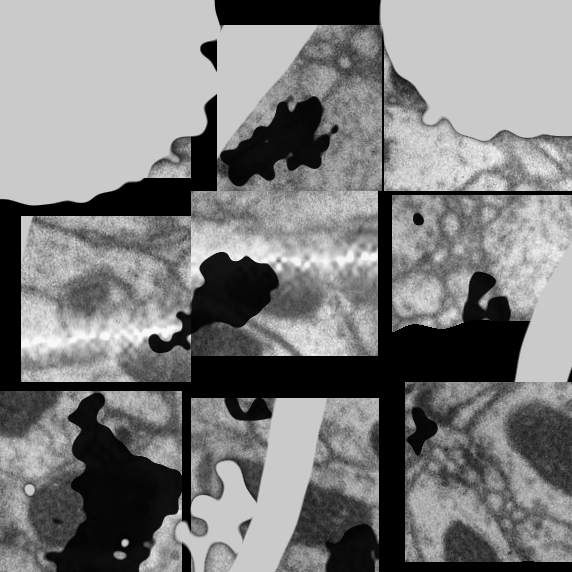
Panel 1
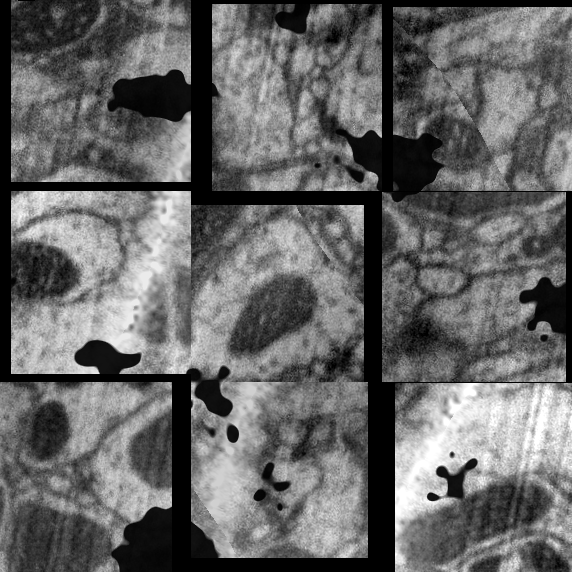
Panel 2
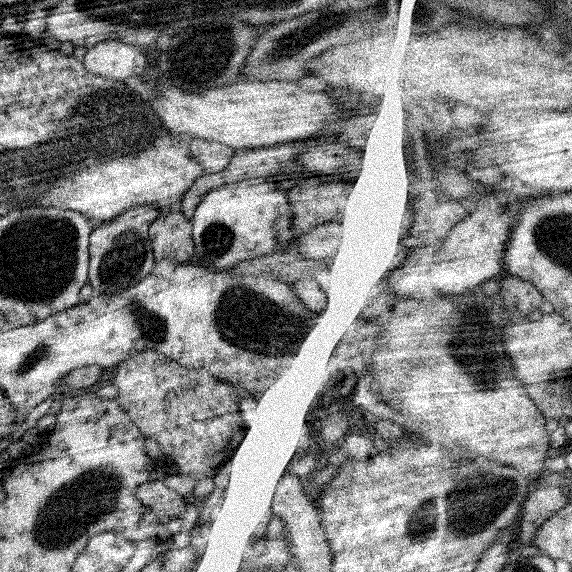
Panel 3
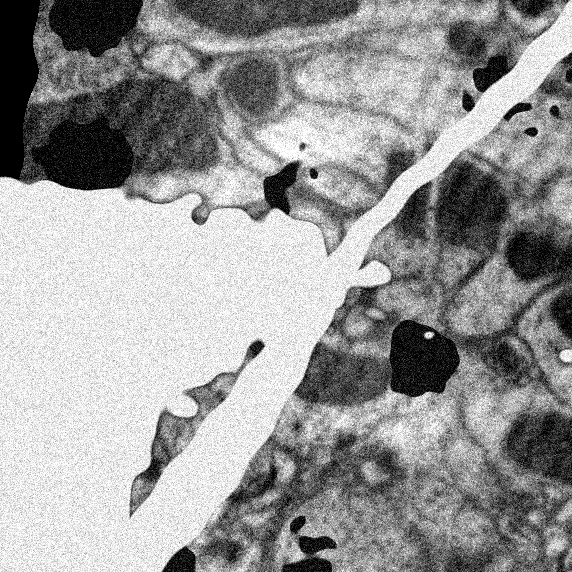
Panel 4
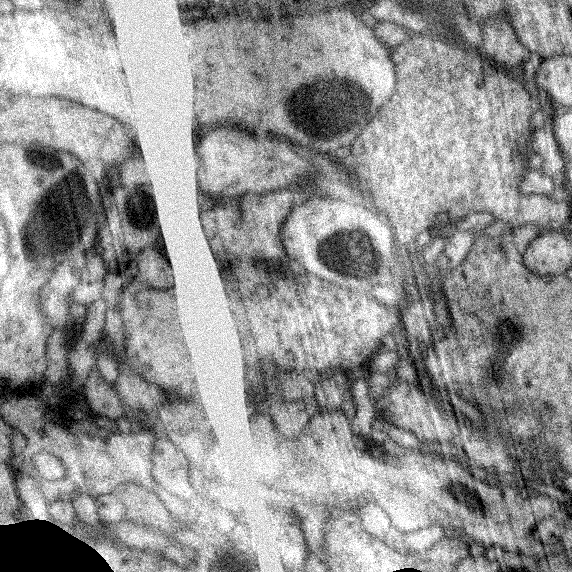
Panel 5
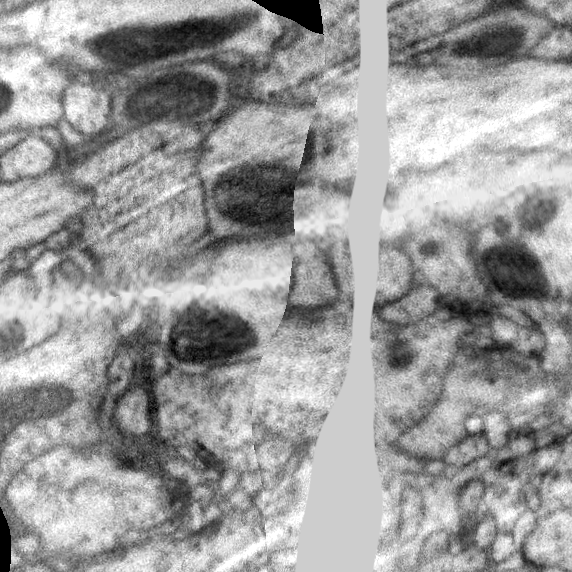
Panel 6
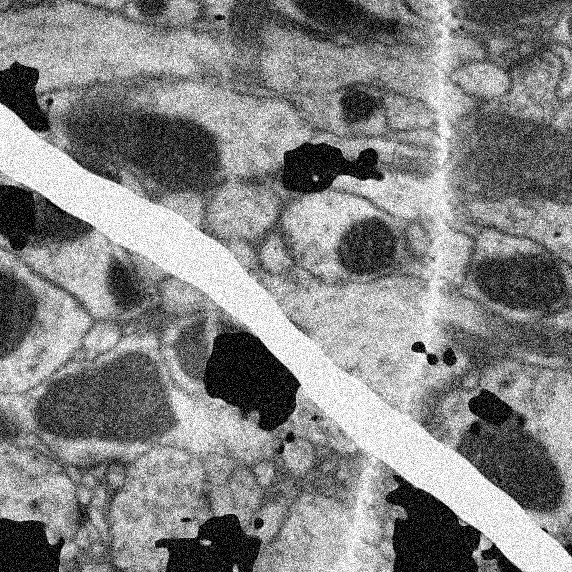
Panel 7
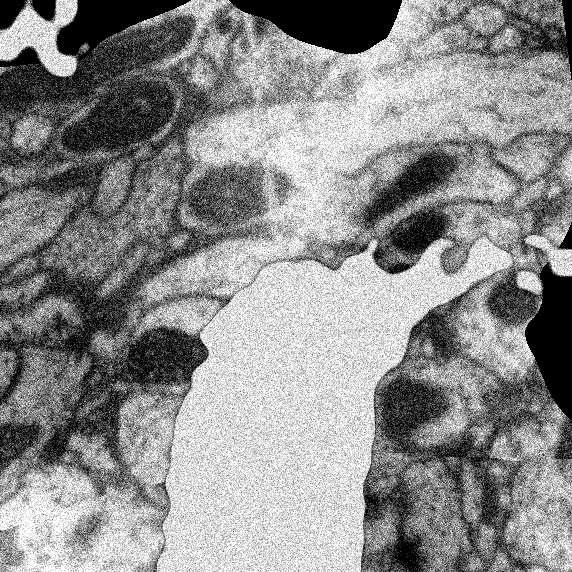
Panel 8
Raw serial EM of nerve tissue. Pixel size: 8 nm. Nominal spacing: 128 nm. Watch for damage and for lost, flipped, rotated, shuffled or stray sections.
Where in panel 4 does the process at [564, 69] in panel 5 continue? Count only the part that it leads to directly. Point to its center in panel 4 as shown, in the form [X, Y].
[174, 62]

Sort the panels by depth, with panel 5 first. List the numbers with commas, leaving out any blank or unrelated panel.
5, 6, 8, 2, 7, 1, 4, 3

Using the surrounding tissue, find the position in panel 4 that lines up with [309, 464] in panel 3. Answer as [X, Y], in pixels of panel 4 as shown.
[283, 491]

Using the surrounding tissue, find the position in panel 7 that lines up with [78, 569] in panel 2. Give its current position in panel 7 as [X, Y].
[83, 421]

